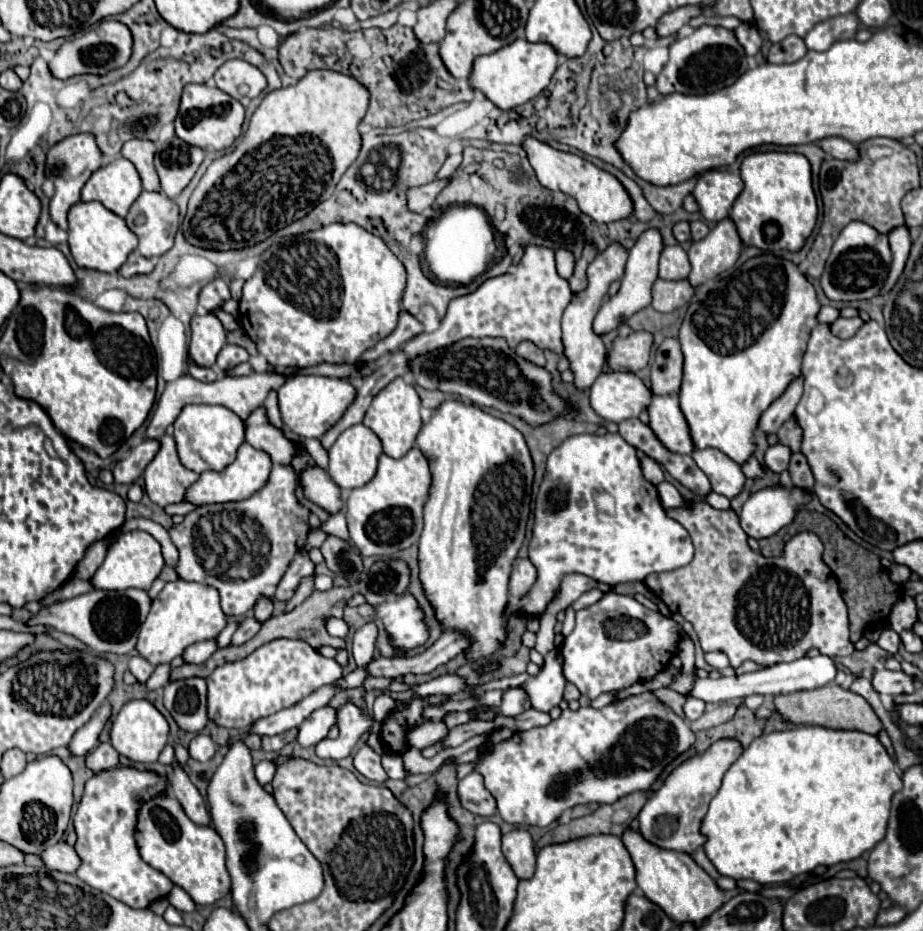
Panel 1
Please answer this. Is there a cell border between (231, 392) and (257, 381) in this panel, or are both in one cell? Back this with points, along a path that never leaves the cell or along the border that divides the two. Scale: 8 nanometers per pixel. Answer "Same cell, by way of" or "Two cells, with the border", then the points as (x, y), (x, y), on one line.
Same cell, by way of (244, 385)

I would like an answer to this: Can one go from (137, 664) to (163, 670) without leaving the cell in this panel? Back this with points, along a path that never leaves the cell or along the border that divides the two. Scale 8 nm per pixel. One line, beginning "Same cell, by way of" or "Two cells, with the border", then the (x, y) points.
Two cells, with the border (141, 684), (145, 683), (151, 677), (154, 667)

